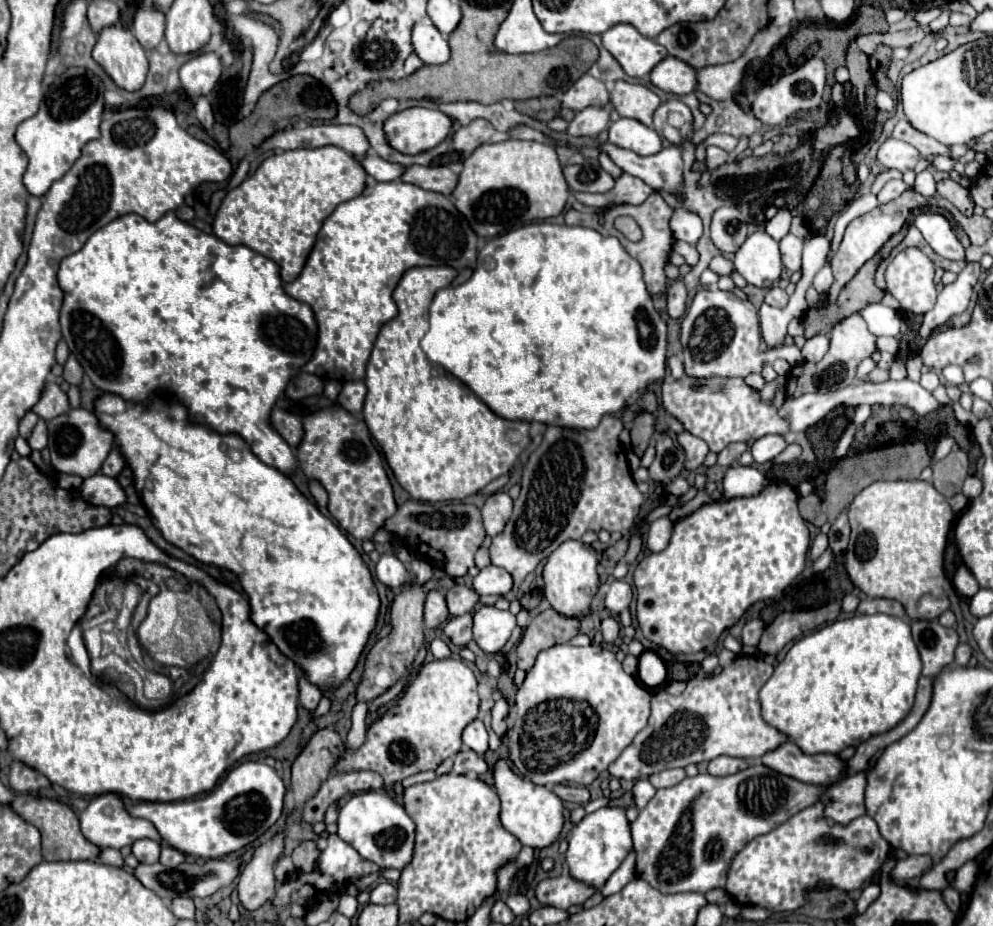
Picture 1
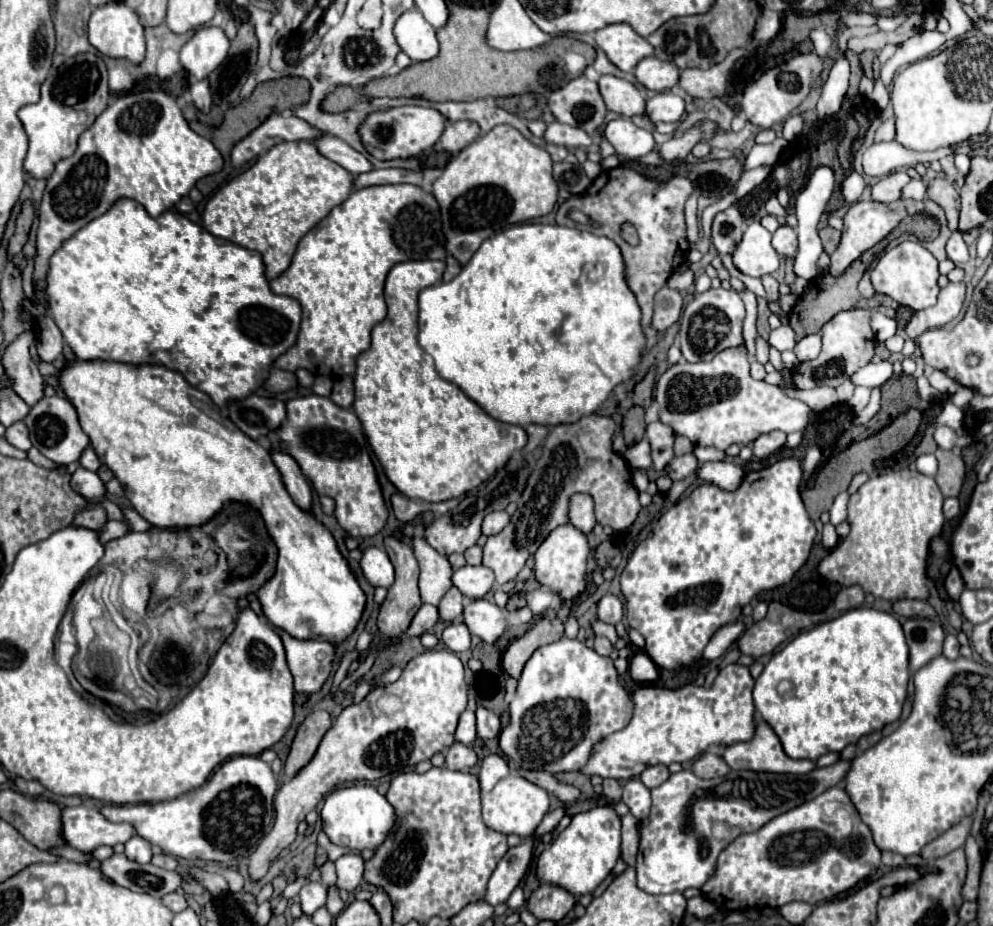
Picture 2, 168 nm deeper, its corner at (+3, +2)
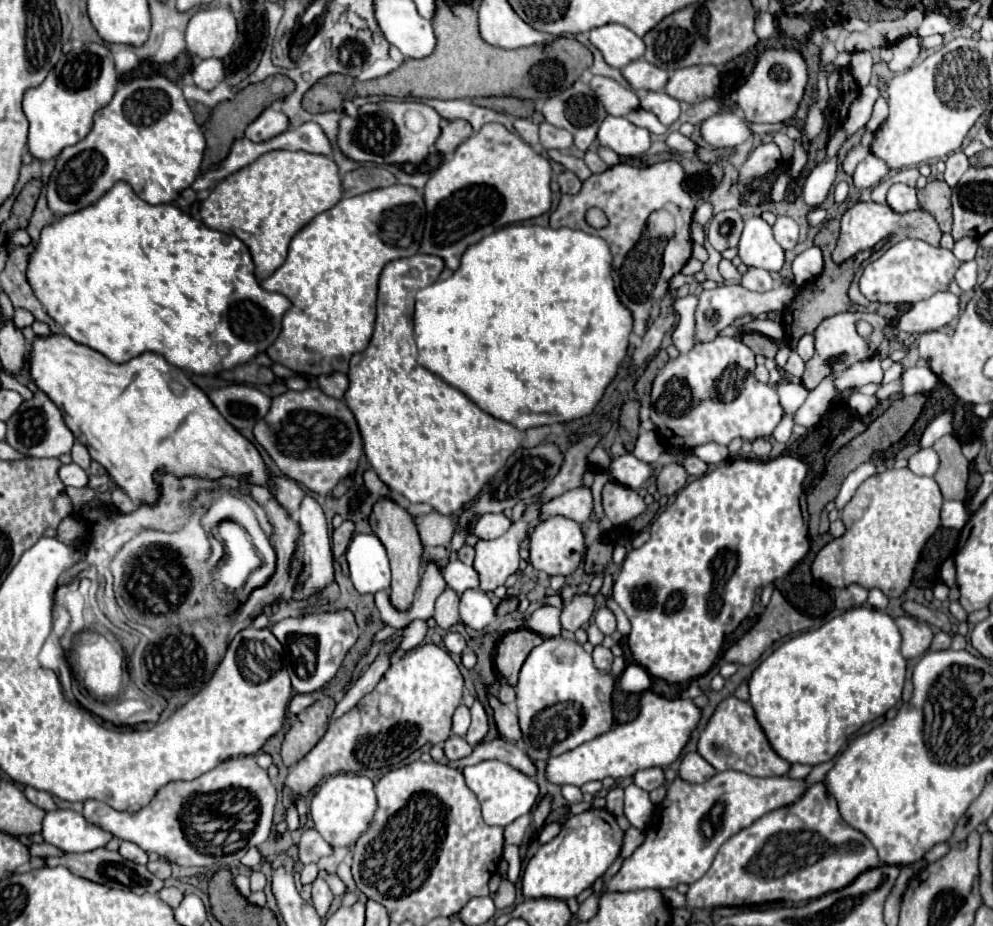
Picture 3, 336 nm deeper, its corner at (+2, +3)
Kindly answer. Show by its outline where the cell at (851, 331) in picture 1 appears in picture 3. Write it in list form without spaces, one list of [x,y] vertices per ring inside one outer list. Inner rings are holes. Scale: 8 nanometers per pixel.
[[[841,312],[841,314],[835,314],[831,318],[825,318],[819,328],[813,332],[815,336],[815,354],[813,358],[805,364],[805,372],[803,372],[803,386],[813,390],[823,378],[835,374],[835,372],[843,372],[847,366],[851,366],[853,362],[859,362],[859,360],[867,360],[875,354],[881,338],[883,338],[883,326],[887,324],[885,318],[881,318],[879,314],[873,314],[873,312]],[[859,320],[865,320],[873,326],[873,332],[869,338],[863,338],[859,332],[857,332],[857,322]]]

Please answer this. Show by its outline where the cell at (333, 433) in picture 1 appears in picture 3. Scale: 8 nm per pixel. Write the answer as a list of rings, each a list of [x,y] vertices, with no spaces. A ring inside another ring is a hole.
[[[309,388],[303,392],[289,390],[273,398],[271,412],[263,420],[259,420],[259,424],[255,424],[253,432],[257,442],[269,452],[269,456],[275,460],[283,474],[297,482],[303,482],[311,492],[317,494],[331,494],[341,480],[353,478],[359,464],[359,456],[363,452],[363,438],[359,434],[359,426],[347,404],[325,396],[319,388]]]

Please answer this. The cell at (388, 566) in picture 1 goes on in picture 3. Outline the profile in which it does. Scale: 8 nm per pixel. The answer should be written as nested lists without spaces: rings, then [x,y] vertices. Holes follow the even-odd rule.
[[[357,534],[347,548],[347,562],[351,582],[361,594],[375,594],[389,588],[391,570],[387,552],[375,534]]]

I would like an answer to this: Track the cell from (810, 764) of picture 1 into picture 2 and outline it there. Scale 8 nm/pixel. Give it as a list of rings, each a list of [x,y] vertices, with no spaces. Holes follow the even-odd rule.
[[[756,717],[754,737],[722,747],[720,757],[730,769],[748,769],[756,773],[810,773],[814,763],[808,759],[790,759],[770,725]]]

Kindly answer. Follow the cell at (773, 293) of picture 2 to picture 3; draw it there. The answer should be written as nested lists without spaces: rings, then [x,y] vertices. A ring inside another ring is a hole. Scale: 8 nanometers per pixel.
[[[749,268],[747,274],[743,274],[741,278],[741,286],[747,290],[755,290],[755,292],[769,292],[775,286],[775,282],[767,270]]]

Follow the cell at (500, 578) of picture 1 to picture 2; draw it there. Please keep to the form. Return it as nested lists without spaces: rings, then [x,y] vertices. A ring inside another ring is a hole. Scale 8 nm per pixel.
[[[464,565],[454,569],[452,585],[458,587],[464,597],[482,599],[494,585],[494,573],[484,565]]]

